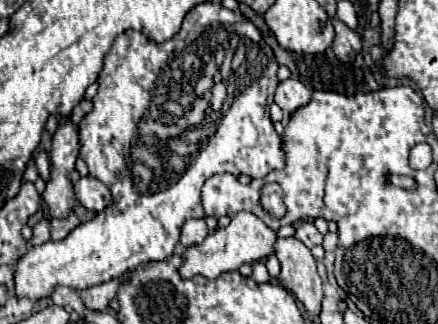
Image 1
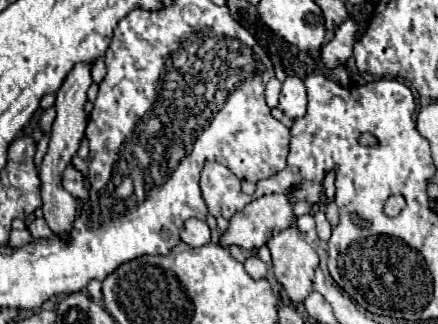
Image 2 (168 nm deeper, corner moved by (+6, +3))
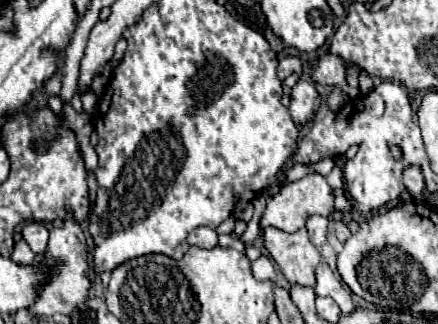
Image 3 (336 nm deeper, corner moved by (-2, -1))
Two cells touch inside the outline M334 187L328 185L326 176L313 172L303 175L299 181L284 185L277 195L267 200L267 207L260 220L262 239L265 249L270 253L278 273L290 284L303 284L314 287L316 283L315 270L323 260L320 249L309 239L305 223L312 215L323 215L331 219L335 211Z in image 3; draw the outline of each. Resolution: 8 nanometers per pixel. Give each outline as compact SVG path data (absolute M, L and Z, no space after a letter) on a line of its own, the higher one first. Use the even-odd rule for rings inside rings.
M313 172L303 175L299 181L284 185L283 189L279 191L277 195L267 200L267 207L264 210L264 214L260 220L261 230L265 227L276 227L293 233L299 231L299 229L305 228L305 223L312 215L323 215L331 219L333 212L335 211L335 196L334 187L328 185L326 176Z
M269 226L263 229L261 237L278 273L290 284L314 287L315 270L323 257L320 249L310 242L306 228L288 233Z

